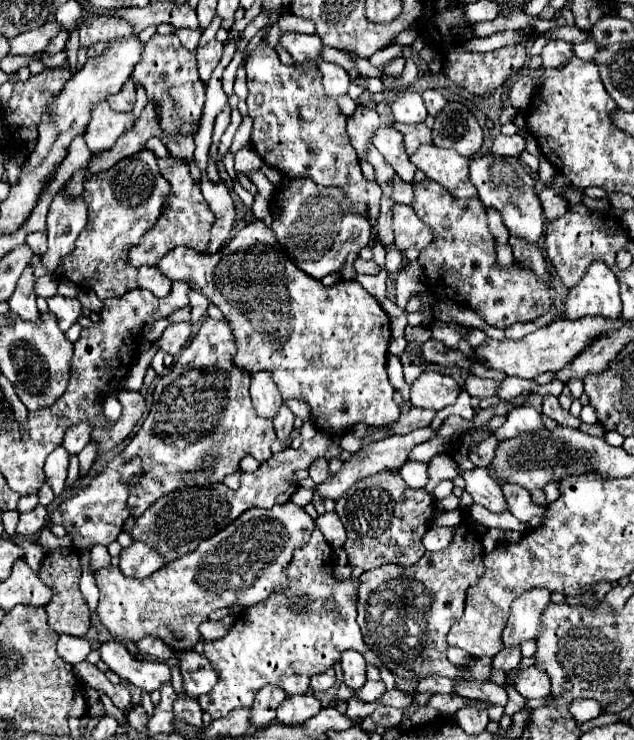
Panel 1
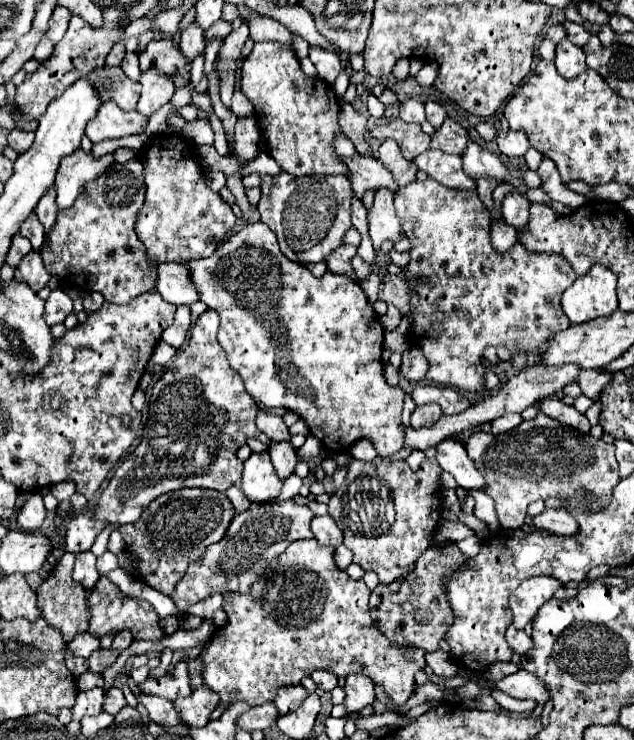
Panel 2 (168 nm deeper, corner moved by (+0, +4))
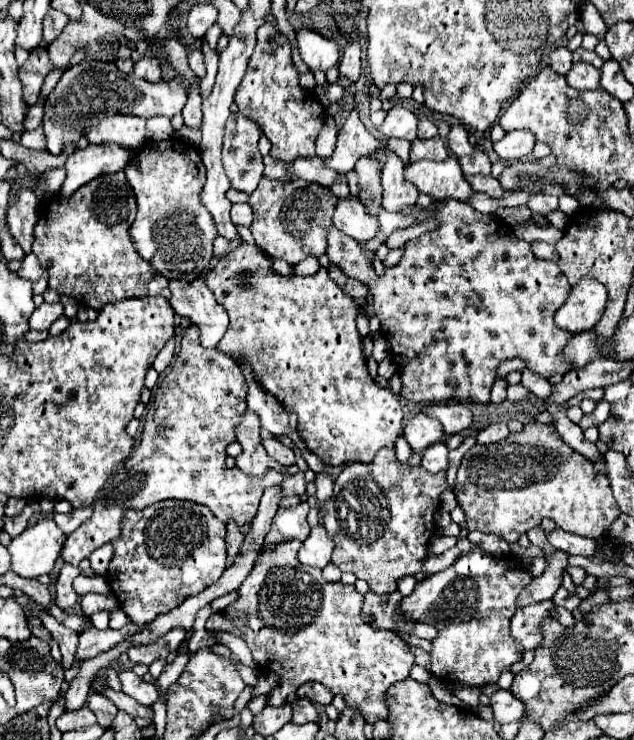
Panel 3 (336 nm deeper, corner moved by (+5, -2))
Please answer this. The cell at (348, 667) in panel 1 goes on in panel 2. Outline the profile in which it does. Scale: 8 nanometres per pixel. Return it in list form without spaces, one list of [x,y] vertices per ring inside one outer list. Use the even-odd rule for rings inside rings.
[[[351,674],[347,676],[345,682],[345,706],[349,710],[349,714],[361,712],[365,706],[373,704],[375,700],[375,692],[373,692],[373,684],[371,680],[367,680],[367,676],[359,676],[359,674]]]

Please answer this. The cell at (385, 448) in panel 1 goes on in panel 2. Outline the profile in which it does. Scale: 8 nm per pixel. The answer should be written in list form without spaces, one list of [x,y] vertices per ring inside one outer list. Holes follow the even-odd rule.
[[[567,364],[567,366],[561,366],[561,368],[543,368],[543,366],[525,368],[523,372],[515,374],[497,394],[471,404],[467,410],[463,410],[463,412],[459,412],[455,416],[443,416],[443,418],[439,418],[439,424],[433,424],[431,428],[419,428],[419,430],[405,428],[405,444],[395,456],[389,456],[389,460],[405,460],[409,456],[409,452],[413,452],[413,450],[427,450],[431,446],[437,446],[445,438],[457,436],[457,434],[461,434],[463,430],[469,430],[469,428],[477,428],[477,426],[485,424],[485,422],[491,422],[491,420],[495,420],[495,418],[499,418],[503,414],[523,412],[527,406],[537,404],[545,396],[557,394],[569,384],[577,384],[581,370],[583,368],[575,368],[575,364]]]

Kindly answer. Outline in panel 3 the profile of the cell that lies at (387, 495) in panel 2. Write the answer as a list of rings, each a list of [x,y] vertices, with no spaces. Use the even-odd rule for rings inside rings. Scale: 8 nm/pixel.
[[[386,448],[374,456],[372,462],[348,464],[334,482],[334,494],[326,502],[324,528],[336,542],[332,564],[342,572],[352,572],[356,578],[368,582],[376,594],[392,594],[396,582],[402,576],[416,574],[422,568],[422,560],[428,554],[428,542],[436,532],[434,512],[440,508],[440,494],[448,488],[446,472],[430,474],[422,466],[402,466],[392,448]]]

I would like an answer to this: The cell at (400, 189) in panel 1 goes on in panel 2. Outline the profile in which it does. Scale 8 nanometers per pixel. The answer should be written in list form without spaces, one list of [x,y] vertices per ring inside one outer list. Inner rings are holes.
[[[353,156],[353,158],[343,158],[343,162],[347,162],[349,170],[351,170],[351,184],[355,190],[355,196],[361,200],[365,190],[379,190],[379,188],[389,188],[391,192],[397,192],[399,186],[395,184],[391,170],[379,162],[373,156]]]

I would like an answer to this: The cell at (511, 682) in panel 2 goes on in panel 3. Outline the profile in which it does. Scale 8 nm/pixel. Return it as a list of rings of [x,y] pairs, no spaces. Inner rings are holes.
[[[498,688],[490,696],[490,708],[498,724],[508,724],[524,716],[524,704],[518,698],[514,698],[510,690],[502,690],[502,688]]]

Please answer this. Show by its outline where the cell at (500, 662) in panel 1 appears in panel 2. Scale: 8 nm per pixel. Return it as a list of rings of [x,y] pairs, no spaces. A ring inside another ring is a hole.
[[[509,626],[509,628],[507,628],[507,644],[509,644],[509,648],[511,648],[515,654],[523,656],[523,654],[533,646],[533,640],[531,640],[523,630],[515,630],[513,626]]]

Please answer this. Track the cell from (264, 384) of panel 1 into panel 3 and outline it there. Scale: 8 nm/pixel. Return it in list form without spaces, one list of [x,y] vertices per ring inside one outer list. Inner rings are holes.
[[[276,438],[262,440],[262,444],[264,444],[268,456],[272,456],[274,460],[278,460],[282,466],[292,466],[292,464],[296,464],[296,456],[294,456],[294,452],[292,452],[288,446],[284,446],[282,442],[278,442]]]

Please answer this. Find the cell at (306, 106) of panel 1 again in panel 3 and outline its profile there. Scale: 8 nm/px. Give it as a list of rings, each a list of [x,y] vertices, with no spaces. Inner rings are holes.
[[[264,24],[258,30],[258,44],[248,62],[248,72],[236,90],[234,102],[240,112],[262,126],[264,136],[272,142],[270,156],[292,162],[298,156],[314,156],[314,144],[326,114],[314,92],[306,92],[298,84],[298,70],[292,62],[290,40],[276,26]]]

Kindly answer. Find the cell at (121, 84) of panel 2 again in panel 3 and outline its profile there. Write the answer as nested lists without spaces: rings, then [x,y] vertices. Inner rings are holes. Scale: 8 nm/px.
[[[84,60],[78,66],[72,66],[64,72],[52,94],[48,96],[48,106],[44,108],[44,134],[48,140],[48,152],[58,156],[66,150],[66,146],[76,144],[86,130],[94,128],[100,118],[110,114],[132,114],[142,118],[166,116],[172,118],[180,114],[186,106],[188,86],[182,80],[160,80],[146,82],[142,78],[134,78],[132,74],[124,74],[116,68],[114,62],[94,62]]]

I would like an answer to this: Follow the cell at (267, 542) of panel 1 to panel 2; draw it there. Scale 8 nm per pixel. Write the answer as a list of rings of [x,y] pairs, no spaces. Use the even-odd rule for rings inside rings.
[[[295,500],[251,504],[245,512],[237,514],[231,520],[223,540],[211,544],[211,548],[207,548],[207,552],[195,564],[189,564],[185,576],[179,580],[179,584],[175,584],[171,600],[175,602],[181,616],[187,616],[195,602],[201,602],[215,592],[249,592],[251,584],[263,574],[263,568],[267,568],[267,564],[275,560],[275,556],[279,556],[287,544],[313,538],[309,528],[311,518],[313,512],[307,506],[299,506]]]

